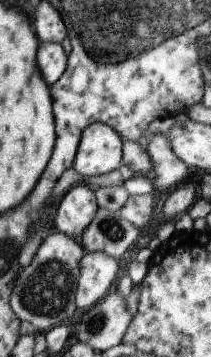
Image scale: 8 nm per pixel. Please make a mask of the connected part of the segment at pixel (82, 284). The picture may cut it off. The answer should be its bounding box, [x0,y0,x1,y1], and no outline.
[75,252,119,310]

